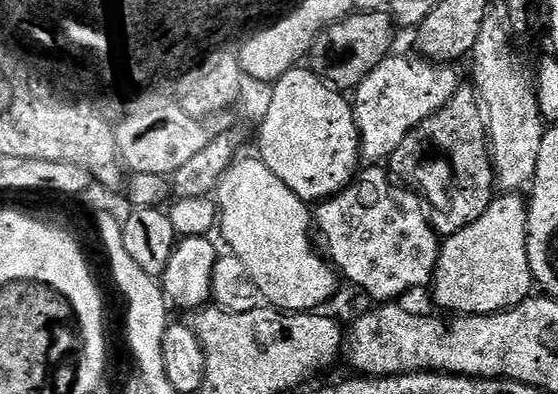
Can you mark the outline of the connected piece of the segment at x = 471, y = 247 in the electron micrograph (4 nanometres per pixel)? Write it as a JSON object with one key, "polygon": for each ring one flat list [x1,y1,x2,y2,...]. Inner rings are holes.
{"polygon":[[519,194,496,195,485,214,477,218,477,222,457,230,442,241,433,277,433,289,435,288,436,302,441,307,448,308,451,314,492,316,494,312,504,312,507,308,525,302,532,295,533,281,527,253,528,201,521,197]]}

